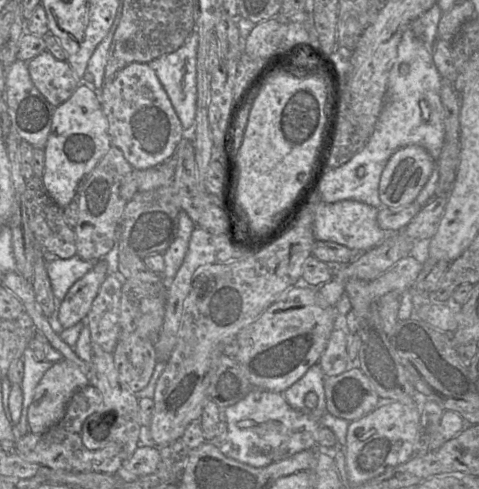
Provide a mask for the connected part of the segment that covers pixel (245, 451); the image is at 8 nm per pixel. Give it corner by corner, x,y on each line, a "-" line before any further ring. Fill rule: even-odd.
319,364
311,366
307,372
283,393
263,389
253,389
242,400
234,405
221,409
221,419
228,423
227,437
218,444
220,451
227,457
253,467
264,467
271,463
286,459
303,450
315,449
321,418
326,413
324,391
325,375
-
310,387
318,397
317,406
309,412
292,408
283,395
-
245,419
255,421
256,426
239,428
238,422

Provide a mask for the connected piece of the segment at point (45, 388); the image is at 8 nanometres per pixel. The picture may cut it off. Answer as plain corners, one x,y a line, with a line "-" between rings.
61,359
45,372
28,407
31,433
42,434
62,420
74,393
89,384
88,377
74,363

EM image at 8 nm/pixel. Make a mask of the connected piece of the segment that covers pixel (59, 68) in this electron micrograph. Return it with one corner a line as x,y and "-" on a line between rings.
48,50
27,65
34,85
54,107
66,102
81,84
68,62
57,60

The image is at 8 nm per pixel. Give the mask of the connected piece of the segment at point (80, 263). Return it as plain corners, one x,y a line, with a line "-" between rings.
75,255
69,259
56,259
45,262
52,292
56,299
63,300
69,288
87,272
96,261
86,261

